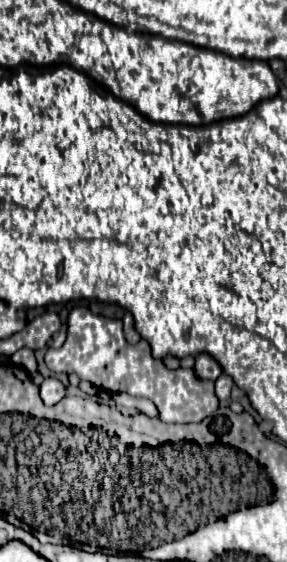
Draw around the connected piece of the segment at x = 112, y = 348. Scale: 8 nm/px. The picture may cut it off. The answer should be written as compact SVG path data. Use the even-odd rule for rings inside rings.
M75 308L69 314L67 340L59 350L47 350L45 364L53 372L77 374L81 380L109 392L127 392L131 396L149 398L157 406L163 422L201 422L219 406L211 380L199 380L193 370L185 368L167 370L161 360L151 356L151 348L145 340L135 346L127 344L121 320L95 316L87 308Z

